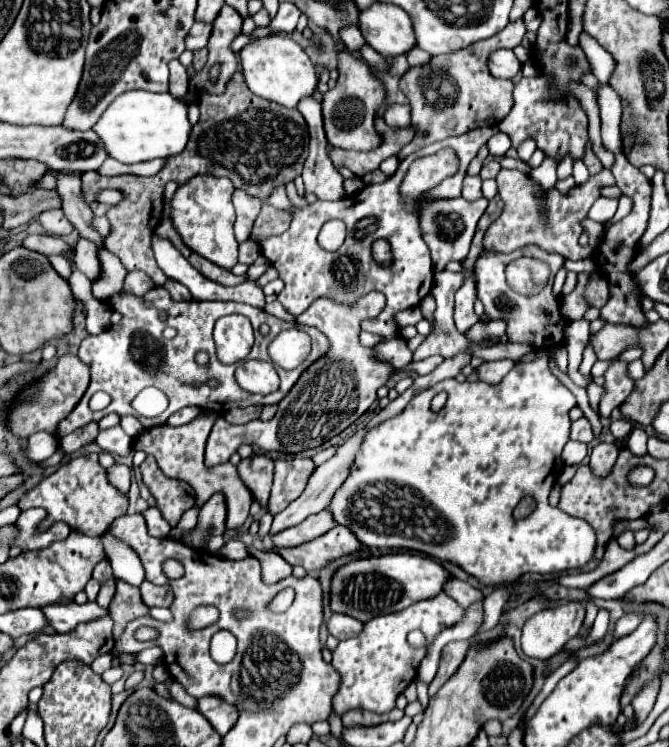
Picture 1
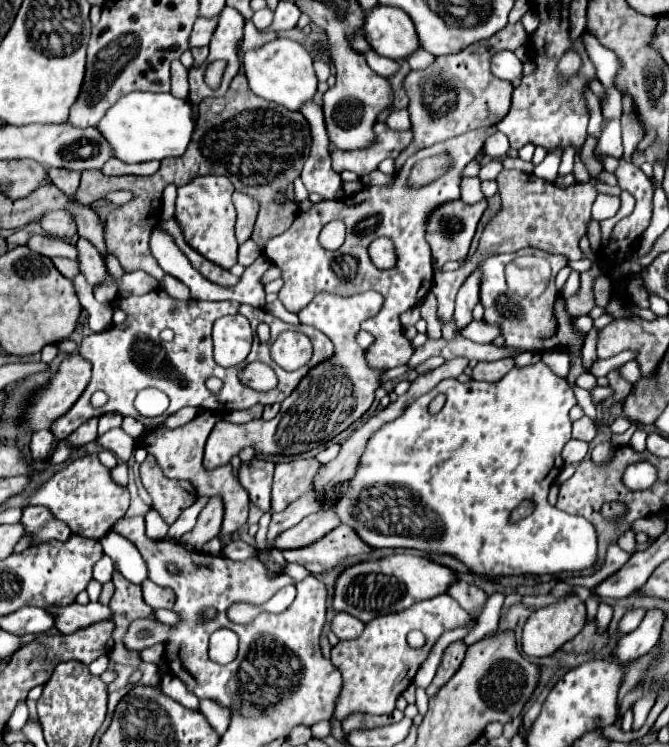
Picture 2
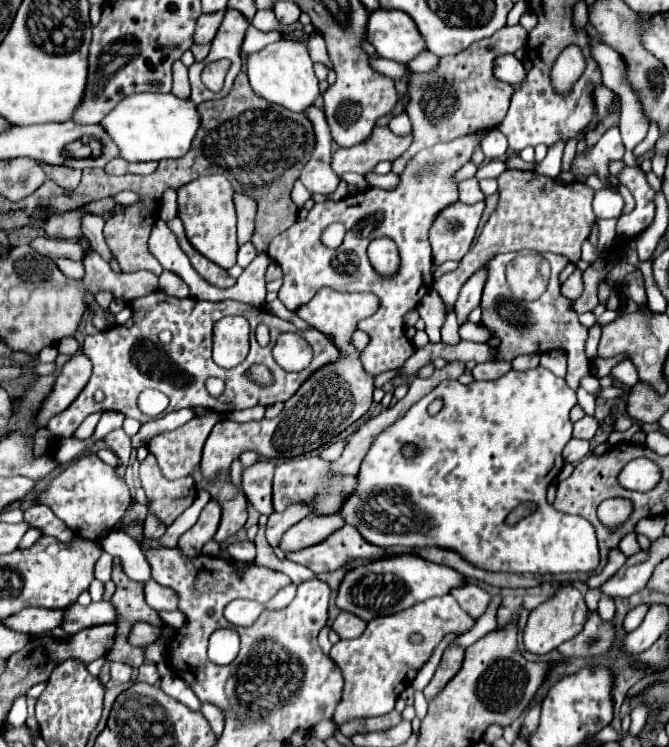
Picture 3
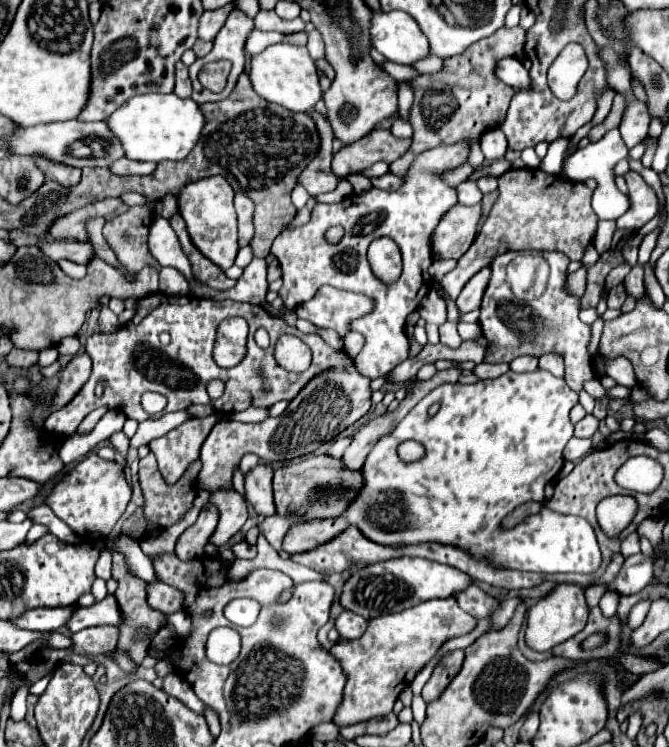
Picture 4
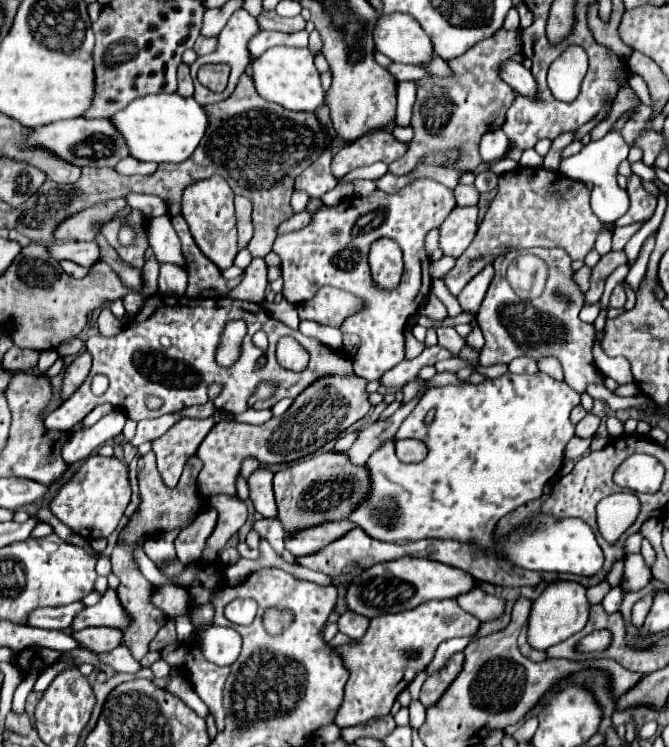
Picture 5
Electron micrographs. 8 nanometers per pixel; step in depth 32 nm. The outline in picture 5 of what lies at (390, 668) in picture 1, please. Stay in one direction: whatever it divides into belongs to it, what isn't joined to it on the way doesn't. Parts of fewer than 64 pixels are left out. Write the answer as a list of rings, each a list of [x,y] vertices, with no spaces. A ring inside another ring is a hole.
[[[430,600],[400,614],[372,618],[370,628],[360,642],[354,646],[338,646],[338,652],[344,656],[344,664],[350,670],[350,678],[346,682],[346,694],[336,724],[344,728],[386,716],[396,696],[430,664],[434,650],[442,640],[476,636],[480,624],[482,622],[464,612],[456,600]]]

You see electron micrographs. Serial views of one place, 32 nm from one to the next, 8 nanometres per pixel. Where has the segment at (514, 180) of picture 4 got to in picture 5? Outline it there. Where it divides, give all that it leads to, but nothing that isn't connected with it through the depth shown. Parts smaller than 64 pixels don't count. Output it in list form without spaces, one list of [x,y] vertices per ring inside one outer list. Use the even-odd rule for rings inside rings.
[[[518,168],[512,172],[506,172],[498,180],[498,192],[494,200],[490,202],[484,220],[478,226],[478,232],[472,240],[472,244],[464,250],[462,256],[456,258],[454,268],[444,276],[444,282],[448,290],[458,296],[458,292],[488,264],[496,260],[496,256],[502,256],[510,250],[530,250],[534,246],[544,246],[544,248],[564,248],[572,260],[584,260],[588,252],[594,250],[596,238],[602,232],[606,224],[600,222],[594,212],[590,210],[590,190],[586,188],[584,182],[568,180],[568,176],[562,176],[560,172],[546,170],[546,168]]]

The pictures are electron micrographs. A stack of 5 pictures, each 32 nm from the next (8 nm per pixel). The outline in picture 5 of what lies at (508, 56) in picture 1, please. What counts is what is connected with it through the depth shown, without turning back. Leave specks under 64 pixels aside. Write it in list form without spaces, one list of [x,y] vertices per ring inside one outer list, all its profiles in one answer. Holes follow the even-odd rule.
[[[506,60],[500,68],[500,76],[506,84],[512,86],[512,90],[520,96],[536,96],[536,78],[528,68],[524,68],[518,62]]]

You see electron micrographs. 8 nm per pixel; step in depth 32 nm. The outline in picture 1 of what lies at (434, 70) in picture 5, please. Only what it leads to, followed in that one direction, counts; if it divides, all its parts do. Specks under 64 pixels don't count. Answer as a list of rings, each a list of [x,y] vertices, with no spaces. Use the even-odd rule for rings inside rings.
[[[412,48],[408,54],[406,54],[406,58],[408,58],[408,64],[410,66],[424,66],[432,56],[428,54],[428,52],[424,52],[424,50],[420,50],[420,48]]]

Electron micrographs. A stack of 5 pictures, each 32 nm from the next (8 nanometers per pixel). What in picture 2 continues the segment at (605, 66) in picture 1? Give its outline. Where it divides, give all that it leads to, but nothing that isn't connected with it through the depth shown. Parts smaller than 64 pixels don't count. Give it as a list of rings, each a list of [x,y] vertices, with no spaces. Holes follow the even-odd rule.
[[[584,32],[584,44],[588,50],[590,60],[596,66],[596,74],[598,80],[606,86],[606,88],[616,88],[616,72],[620,70],[620,62],[616,60],[616,54],[608,48],[604,48],[592,34]]]

